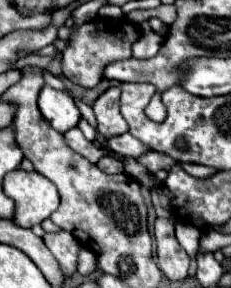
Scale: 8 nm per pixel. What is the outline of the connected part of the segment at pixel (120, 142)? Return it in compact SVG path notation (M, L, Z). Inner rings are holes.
M129 132L125 134L125 136L117 136L117 138L113 138L111 142L109 142L109 146L115 150L115 152L119 152L119 154L123 154L123 156L129 156L129 158L139 158L139 156L143 156L143 154L147 154L151 148L147 146L147 144L141 144L137 138L133 138Z

